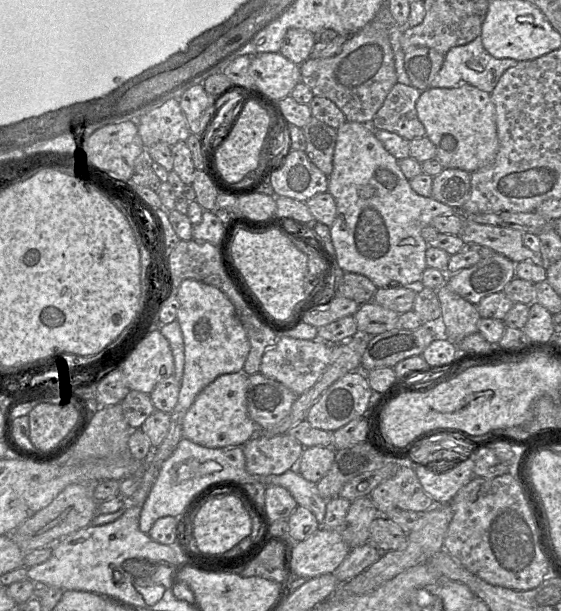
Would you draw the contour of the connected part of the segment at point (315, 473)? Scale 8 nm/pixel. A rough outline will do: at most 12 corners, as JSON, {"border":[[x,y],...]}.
{"border":[[305,447],[291,469],[318,483],[330,470],[332,447]]}

